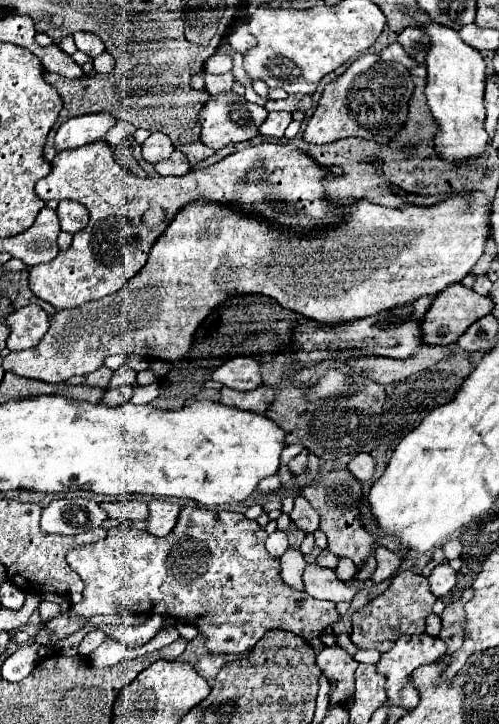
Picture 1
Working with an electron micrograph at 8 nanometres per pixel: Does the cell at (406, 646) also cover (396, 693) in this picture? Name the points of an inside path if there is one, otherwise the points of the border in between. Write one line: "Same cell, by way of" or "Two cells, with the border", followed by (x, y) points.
Same cell, by way of (401, 665), (395, 693)

